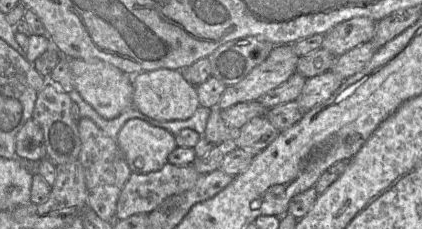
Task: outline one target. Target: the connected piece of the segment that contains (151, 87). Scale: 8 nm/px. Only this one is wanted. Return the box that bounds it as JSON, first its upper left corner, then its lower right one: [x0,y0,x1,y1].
[132,69,200,121]

